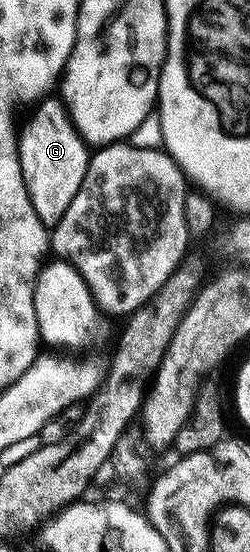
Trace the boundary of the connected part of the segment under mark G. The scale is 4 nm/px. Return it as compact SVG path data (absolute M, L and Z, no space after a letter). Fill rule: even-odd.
M44 99L34 106L31 122L22 126L19 134L21 175L25 179L33 211L37 211L41 223L48 227L54 227L61 215L65 215L69 203L73 203L73 195L77 195L77 187L81 187L81 179L85 179L89 160L89 146L75 129L67 106L62 100L51 100Z

